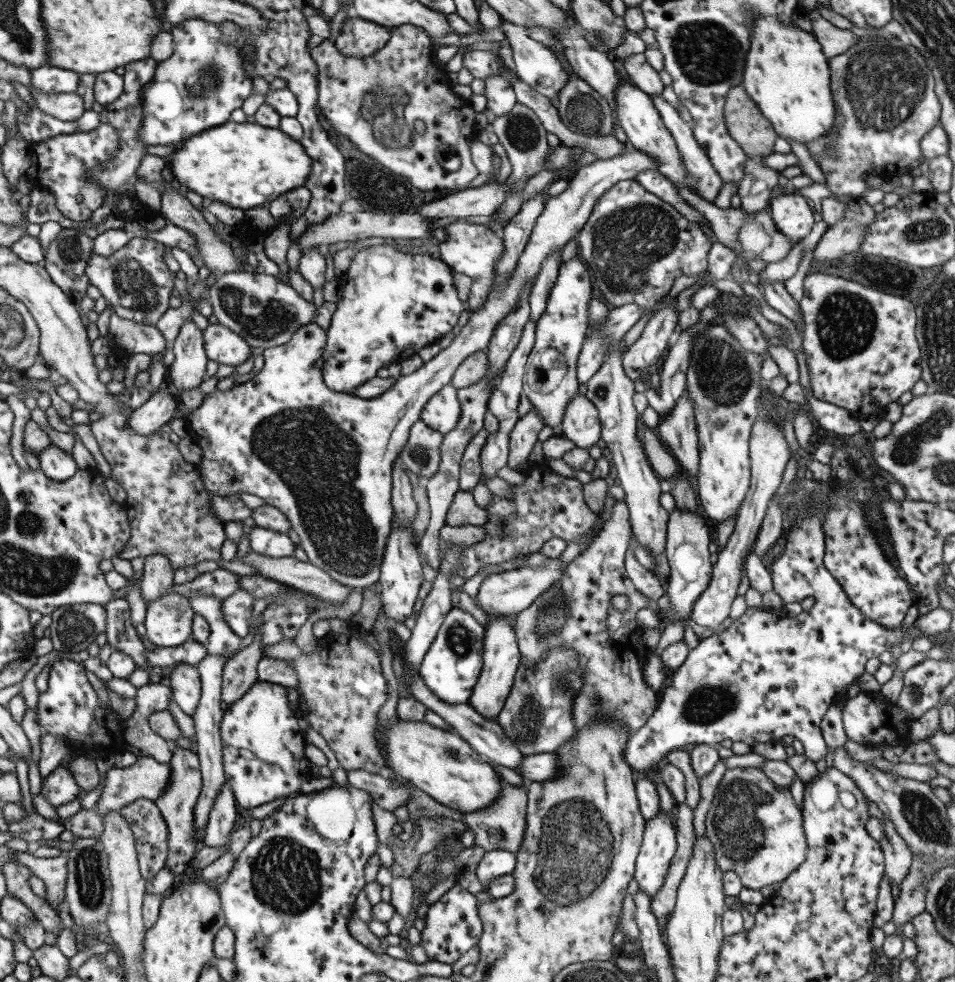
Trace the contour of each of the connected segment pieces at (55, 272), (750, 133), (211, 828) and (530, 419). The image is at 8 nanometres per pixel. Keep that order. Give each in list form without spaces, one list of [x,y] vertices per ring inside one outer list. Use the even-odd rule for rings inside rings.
[[[63,228],[49,242],[41,262],[51,282],[76,305],[85,296],[88,280],[84,270],[91,253],[91,239],[87,235]]]
[[[740,85],[728,90],[723,104],[723,122],[729,137],[747,157],[763,158],[773,152],[773,126],[748,98]]]
[[[225,780],[220,784],[217,794],[209,811],[205,830],[203,830],[203,842],[210,847],[223,845],[227,842],[229,834],[234,830],[233,823],[235,822],[235,814],[237,814],[235,811],[236,802],[232,790]]]
[[[531,405],[531,408],[518,417],[511,429],[508,440],[508,457],[506,464],[515,470],[521,462],[527,461],[531,447],[537,440],[537,435],[544,427],[543,417],[540,412]]]

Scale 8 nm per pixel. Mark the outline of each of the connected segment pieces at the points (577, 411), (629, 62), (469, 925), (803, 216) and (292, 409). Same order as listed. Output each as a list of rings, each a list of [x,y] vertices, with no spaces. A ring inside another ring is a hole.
[[[575,395],[568,402],[558,432],[573,442],[577,448],[585,450],[599,440],[598,412],[585,395]]]
[[[631,54],[622,61],[629,81],[638,90],[641,90],[641,92],[649,97],[651,97],[651,95],[661,96],[663,86],[660,82],[658,72],[655,72],[655,70],[649,66],[643,54]]]
[[[458,884],[450,887],[437,901],[429,905],[424,916],[425,926],[420,932],[420,948],[429,961],[453,964],[461,954],[477,944],[482,933],[482,924],[477,912],[477,901]]]
[[[785,192],[768,204],[771,220],[792,246],[799,244],[815,223],[814,211],[807,199],[797,193]]]
[[[629,144],[626,145],[625,152],[619,154],[619,156],[613,156],[613,158],[609,158],[608,160],[590,162],[583,167],[580,166],[569,178],[567,187],[561,193],[552,197],[546,197],[543,204],[543,211],[541,211],[541,214],[539,214],[539,217],[535,220],[535,225],[533,225],[533,229],[531,229],[530,237],[528,238],[522,253],[519,255],[515,270],[511,273],[508,282],[504,282],[504,284],[500,284],[500,286],[494,286],[494,288],[489,290],[488,296],[486,297],[486,303],[483,306],[480,306],[477,310],[471,311],[471,315],[468,317],[467,322],[460,328],[459,333],[454,336],[448,347],[440,350],[434,358],[431,358],[429,362],[423,363],[417,370],[415,370],[415,372],[400,376],[385,392],[379,394],[378,397],[362,399],[353,394],[336,393],[334,390],[329,390],[324,385],[320,369],[317,369],[313,364],[315,364],[317,359],[321,358],[321,354],[323,353],[326,341],[325,331],[322,328],[319,328],[314,322],[300,326],[294,331],[291,338],[285,344],[264,349],[262,354],[264,359],[263,366],[249,381],[234,384],[229,390],[225,390],[225,392],[219,392],[215,389],[210,395],[203,397],[202,403],[199,407],[191,411],[191,414],[187,416],[184,416],[185,412],[183,410],[182,418],[185,420],[187,427],[189,428],[188,433],[193,435],[196,439],[196,445],[202,450],[200,461],[196,466],[199,474],[202,476],[202,483],[207,492],[219,495],[220,497],[228,497],[229,495],[238,496],[238,492],[246,492],[247,494],[254,494],[255,496],[262,498],[267,505],[279,509],[279,512],[282,512],[282,515],[287,517],[290,527],[293,529],[293,532],[297,534],[297,538],[299,538],[299,547],[305,551],[305,555],[307,555],[307,559],[309,559],[309,564],[321,569],[321,571],[329,575],[332,580],[337,581],[339,585],[343,585],[347,587],[347,589],[365,589],[366,587],[372,587],[377,584],[380,574],[379,565],[381,565],[381,559],[383,559],[383,551],[385,551],[385,545],[387,545],[387,539],[390,533],[390,524],[393,521],[393,511],[390,503],[392,466],[408,439],[409,429],[412,427],[412,424],[419,419],[423,405],[430,399],[430,396],[433,396],[439,389],[449,384],[457,365],[461,363],[464,358],[471,356],[473,352],[479,352],[479,350],[486,351],[493,329],[497,326],[499,320],[512,309],[512,306],[516,303],[520,290],[524,289],[527,285],[533,284],[537,271],[540,269],[541,263],[545,260],[545,257],[548,254],[551,254],[557,249],[561,250],[562,246],[570,238],[576,236],[579,229],[584,226],[587,218],[589,218],[593,206],[601,196],[601,193],[604,193],[616,182],[625,179],[631,180],[634,176],[637,176],[638,172],[647,170],[648,168],[651,170],[657,170],[658,164],[651,160],[651,158],[647,158],[647,154],[635,151]]]

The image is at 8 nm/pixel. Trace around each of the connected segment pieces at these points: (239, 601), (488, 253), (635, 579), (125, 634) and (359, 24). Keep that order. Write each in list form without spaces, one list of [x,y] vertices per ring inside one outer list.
[[[240,591],[221,599],[221,615],[223,621],[231,628],[234,635],[243,639],[248,633],[248,627],[251,618],[252,604],[255,599],[247,593]]]
[[[464,220],[441,222],[437,234],[440,238],[438,258],[454,274],[459,272],[473,280],[492,280],[497,259],[504,253],[501,234],[495,234],[481,224],[467,224]]]
[[[630,532],[629,542],[624,555],[624,570],[626,576],[633,584],[635,590],[641,595],[647,597],[649,601],[659,602],[664,589],[659,586],[659,582],[653,577],[653,574],[635,560],[635,555],[633,555],[633,548],[635,548],[635,546],[639,546],[639,544],[632,532]]]
[[[113,597],[105,605],[105,637],[111,650],[127,653],[137,668],[147,668],[150,664],[142,655],[143,645],[135,628],[131,626],[129,605],[125,598]]]
[[[349,16],[342,22],[338,36],[331,39],[335,48],[344,55],[365,58],[375,54],[390,37],[389,28]]]

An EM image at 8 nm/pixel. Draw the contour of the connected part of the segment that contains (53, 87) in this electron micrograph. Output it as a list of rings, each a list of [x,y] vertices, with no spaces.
[[[41,66],[31,72],[31,88],[41,94],[75,93],[79,76],[71,70]]]

